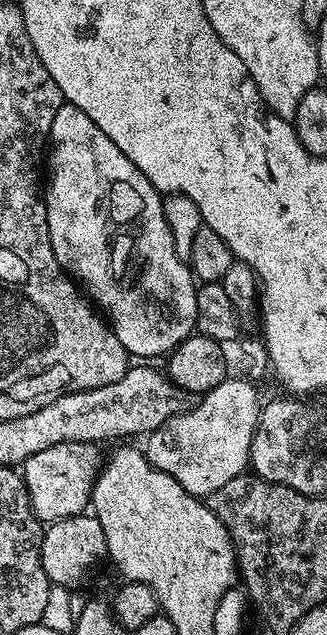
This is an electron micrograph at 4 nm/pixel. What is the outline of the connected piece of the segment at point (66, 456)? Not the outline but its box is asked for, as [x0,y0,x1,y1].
[21,443,101,525]

